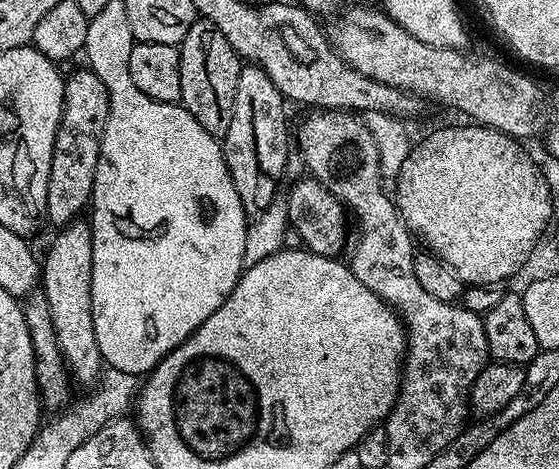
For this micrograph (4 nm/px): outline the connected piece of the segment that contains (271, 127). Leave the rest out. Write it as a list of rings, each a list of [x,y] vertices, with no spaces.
[[[252,64],[242,65],[239,84],[235,84],[235,108],[223,139],[223,149],[229,175],[246,215],[260,214],[278,197],[277,185],[289,162],[289,146],[291,150],[291,126],[289,130],[285,106],[286,98],[275,84],[271,84],[267,72]]]

